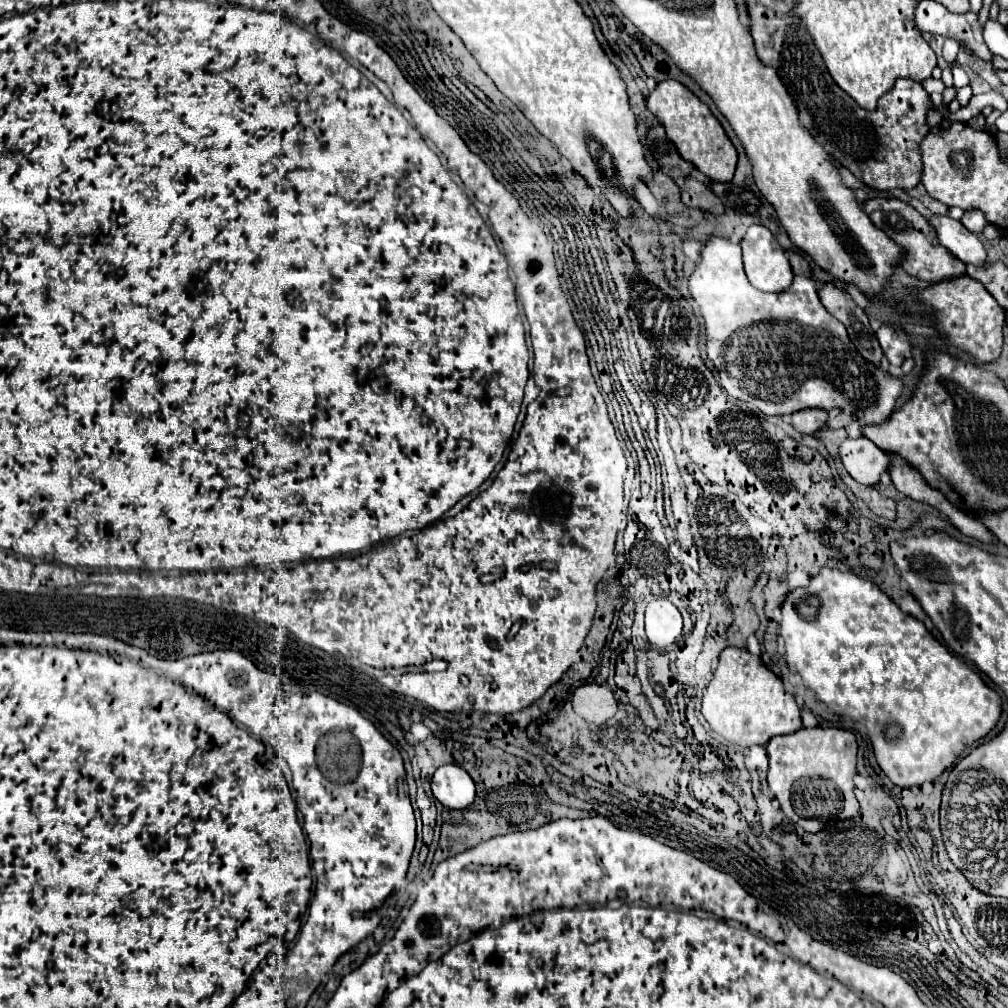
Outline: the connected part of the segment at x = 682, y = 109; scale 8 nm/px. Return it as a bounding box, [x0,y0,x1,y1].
[647,80,737,182]

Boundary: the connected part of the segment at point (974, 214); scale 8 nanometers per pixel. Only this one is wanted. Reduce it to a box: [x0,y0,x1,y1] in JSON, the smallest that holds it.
[961,210,989,234]

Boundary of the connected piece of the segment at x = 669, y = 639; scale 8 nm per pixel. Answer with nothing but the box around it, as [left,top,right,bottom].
[645,598,683,646]

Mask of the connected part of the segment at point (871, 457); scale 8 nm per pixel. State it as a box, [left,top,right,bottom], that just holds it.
[839,438,887,486]

